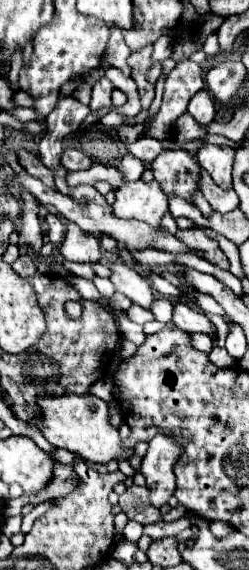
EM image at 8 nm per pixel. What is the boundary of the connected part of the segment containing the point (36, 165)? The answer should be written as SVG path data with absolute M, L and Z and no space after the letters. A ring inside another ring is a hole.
M21 150L21 152L19 152L19 164L21 164L31 176L35 176L35 178L39 178L41 182L45 182L47 186L55 188L55 174L53 174L35 154L31 154L31 152L27 152L27 150Z

